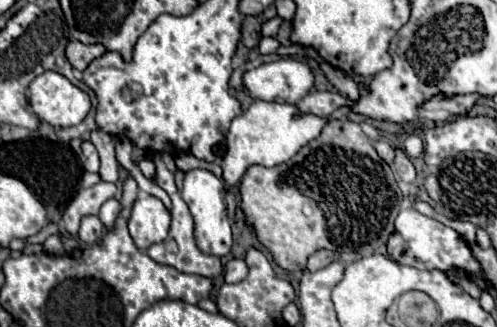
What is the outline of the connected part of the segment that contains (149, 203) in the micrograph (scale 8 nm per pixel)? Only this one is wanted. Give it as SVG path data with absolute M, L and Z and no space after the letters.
M144 194L134 202L128 228L134 244L144 252L148 246L166 240L170 228L170 212L158 198Z

